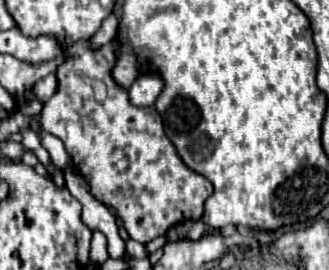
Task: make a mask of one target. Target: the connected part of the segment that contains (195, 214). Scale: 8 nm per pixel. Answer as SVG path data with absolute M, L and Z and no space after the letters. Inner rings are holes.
M90 39L64 47L64 61L56 69L58 89L44 103L40 123L44 131L62 139L66 153L88 181L92 195L122 219L134 241L148 243L178 223L200 219L204 201L214 187L180 159L164 133L158 111L130 103L128 91L112 77L118 55L120 43L116 39L96 49L92 49ZM92 83L106 85L108 93L102 103L96 101Z

